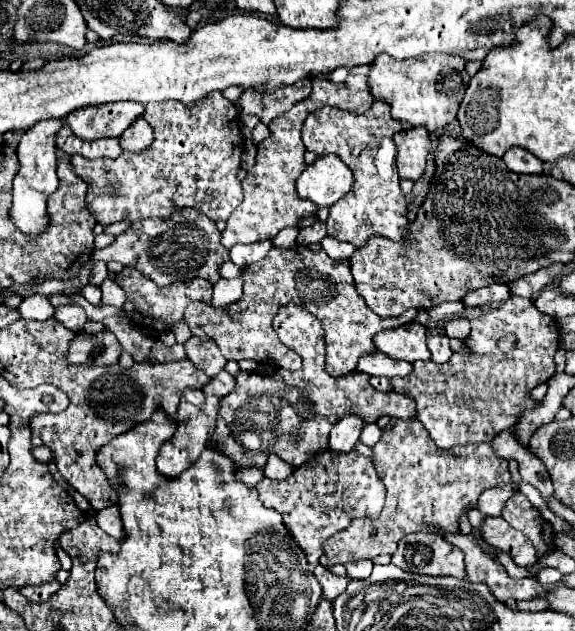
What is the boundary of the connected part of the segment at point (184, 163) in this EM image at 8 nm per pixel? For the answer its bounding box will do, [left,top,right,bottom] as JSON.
[72,92,242,224]

